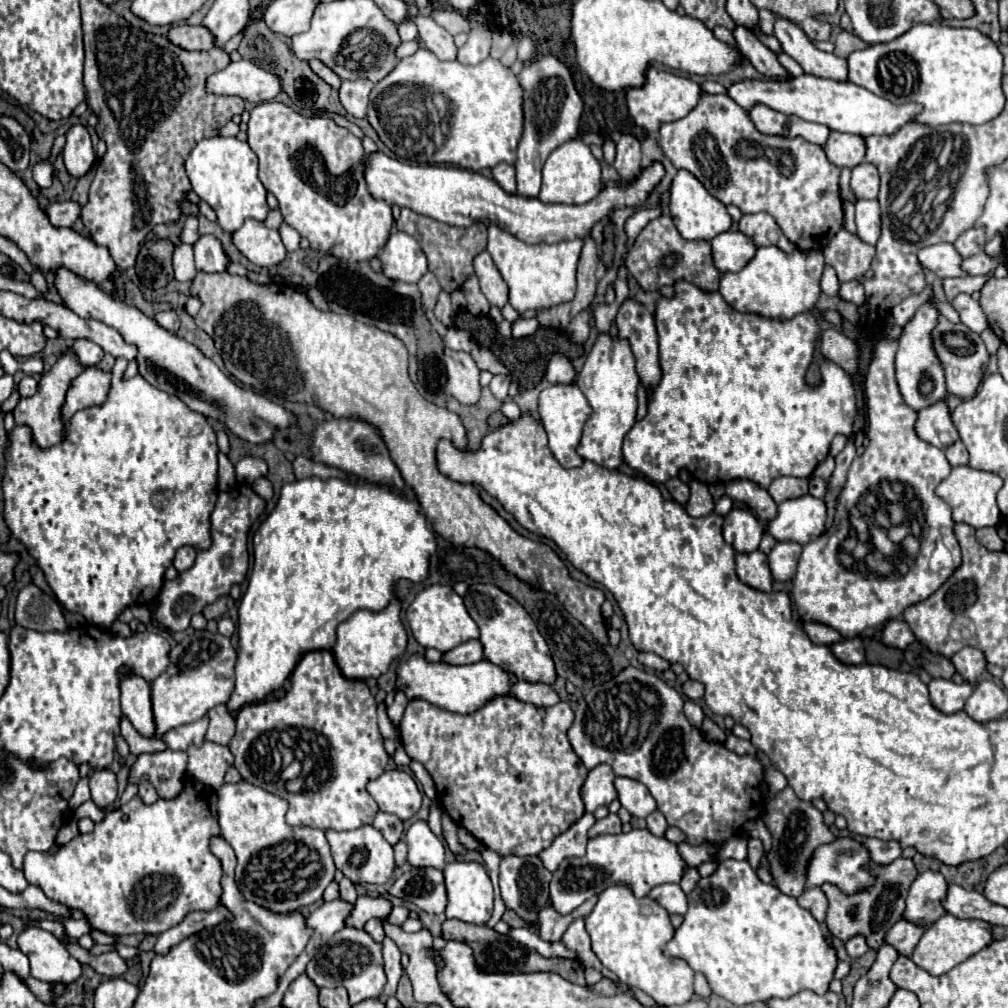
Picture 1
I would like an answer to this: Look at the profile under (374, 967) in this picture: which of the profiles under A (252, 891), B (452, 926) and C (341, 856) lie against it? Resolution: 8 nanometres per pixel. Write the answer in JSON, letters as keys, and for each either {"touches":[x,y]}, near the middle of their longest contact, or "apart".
{"A":"apart","B":"apart","C":"apart"}

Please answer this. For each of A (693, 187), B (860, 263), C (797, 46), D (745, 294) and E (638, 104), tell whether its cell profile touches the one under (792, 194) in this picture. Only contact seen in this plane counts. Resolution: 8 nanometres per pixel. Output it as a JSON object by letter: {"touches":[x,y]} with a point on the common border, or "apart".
{"A":{"touches":[703,186]},"B":{"touches":[831,238]},"C":"apart","D":{"touches":[808,249]},"E":{"touches":[682,117]}}

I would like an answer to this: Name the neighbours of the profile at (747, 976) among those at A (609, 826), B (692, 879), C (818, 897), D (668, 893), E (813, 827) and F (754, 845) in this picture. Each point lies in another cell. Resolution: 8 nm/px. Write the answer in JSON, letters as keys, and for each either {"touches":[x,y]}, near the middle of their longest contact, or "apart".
{"A":"apart","B":{"touches":[694,887]},"C":{"touches":[807,911]},"D":{"touches":[687,904]},"E":{"touches":[783,892]},"F":{"touches":[750,865]}}

